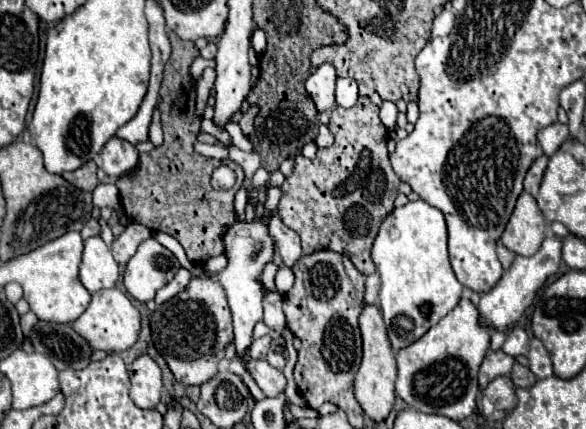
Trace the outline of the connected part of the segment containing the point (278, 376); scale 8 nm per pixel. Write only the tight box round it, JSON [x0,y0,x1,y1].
[246,359,286,397]

